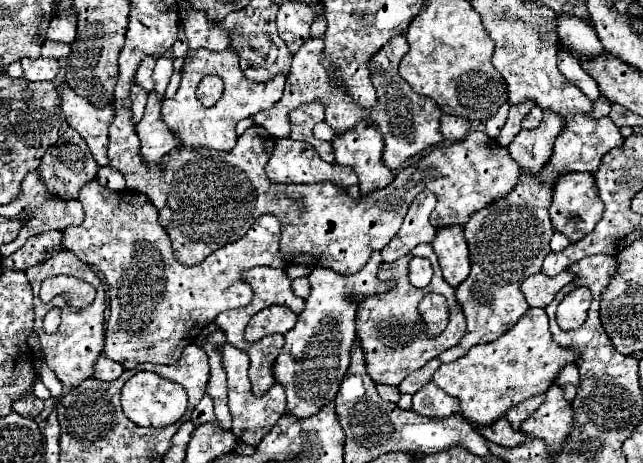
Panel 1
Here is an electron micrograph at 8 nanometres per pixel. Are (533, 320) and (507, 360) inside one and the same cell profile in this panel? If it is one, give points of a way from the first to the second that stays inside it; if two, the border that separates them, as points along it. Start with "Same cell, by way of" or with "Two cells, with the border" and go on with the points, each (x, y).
Same cell, by way of (529, 342)

